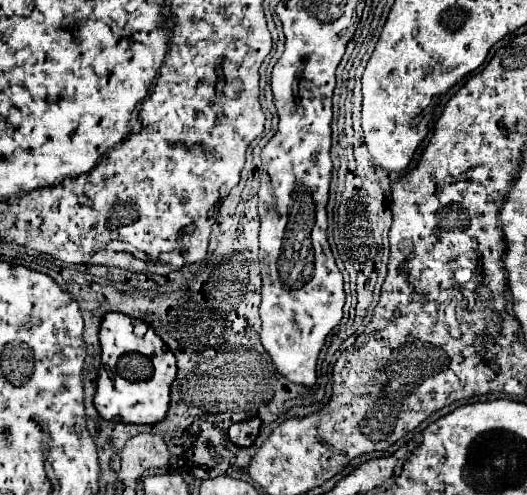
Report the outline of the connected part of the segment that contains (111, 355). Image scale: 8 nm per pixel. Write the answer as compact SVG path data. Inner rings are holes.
M109 312L103 316L99 340L101 340L101 368L97 374L97 390L93 404L101 418L117 420L127 424L155 424L165 418L169 408L169 390L175 380L177 366L175 356L167 344L155 334L149 326L143 338L133 334L133 328L139 320ZM109 380L113 388L109 388Z

